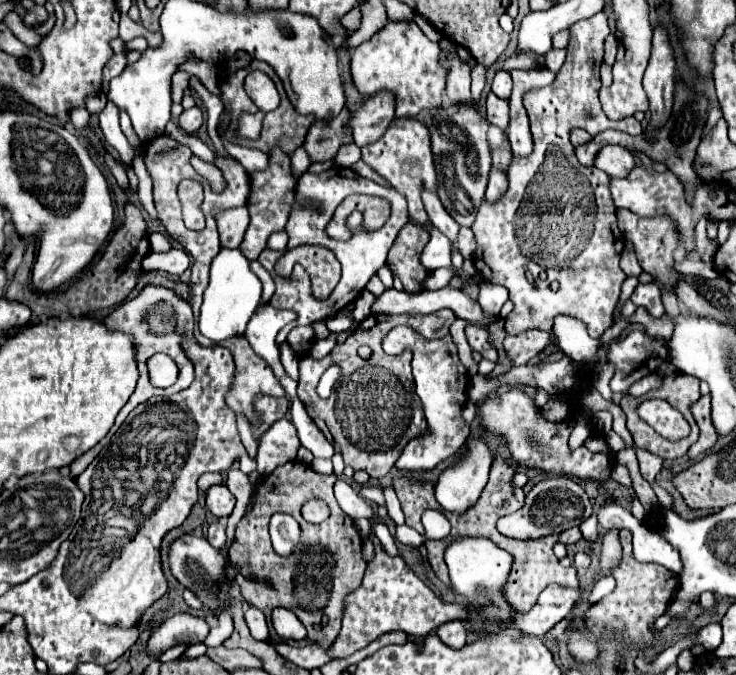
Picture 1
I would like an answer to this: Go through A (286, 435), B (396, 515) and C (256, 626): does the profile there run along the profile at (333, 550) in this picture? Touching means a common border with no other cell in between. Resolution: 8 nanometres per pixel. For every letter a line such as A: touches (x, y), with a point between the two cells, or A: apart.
A: touches (281, 465)
B: apart
C: touches (257, 607)

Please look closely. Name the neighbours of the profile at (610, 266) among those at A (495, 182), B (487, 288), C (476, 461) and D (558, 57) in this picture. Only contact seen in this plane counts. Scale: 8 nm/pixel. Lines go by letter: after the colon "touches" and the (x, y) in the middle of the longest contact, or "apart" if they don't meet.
A: touches (503, 193)
B: touches (500, 285)
C: apart
D: touches (564, 60)

